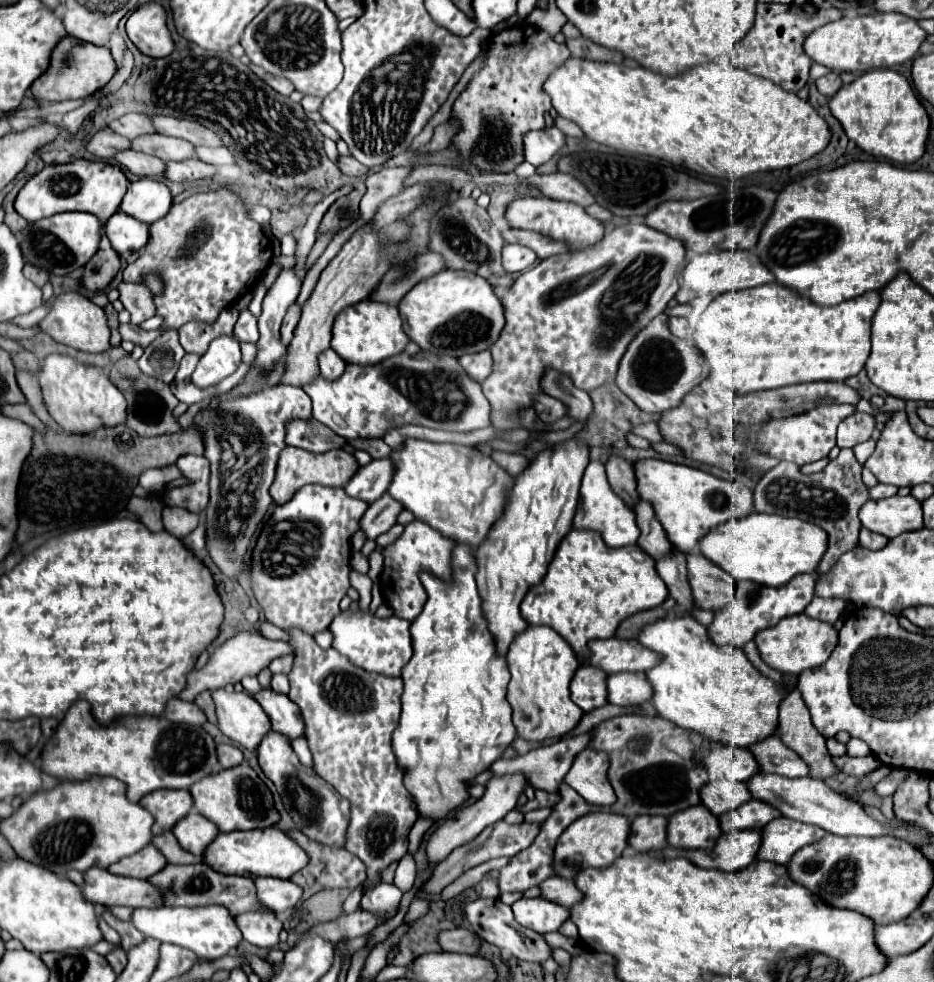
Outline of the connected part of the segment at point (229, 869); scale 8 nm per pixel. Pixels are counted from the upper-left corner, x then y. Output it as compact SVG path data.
M276 827L254 829L254 831L230 831L218 833L216 841L210 843L210 849L202 855L206 865L212 865L214 871L226 875L246 875L246 877L278 877L290 879L296 871L306 867L308 855L292 841L286 833Z

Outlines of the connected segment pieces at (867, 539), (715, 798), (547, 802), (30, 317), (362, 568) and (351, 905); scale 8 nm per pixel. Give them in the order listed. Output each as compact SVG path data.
M868 529L860 531L860 545L866 549L882 549L886 543L888 543L888 539L878 533L872 533Z
M720 779L720 781L706 783L700 789L700 799L714 815L722 815L722 813L736 809L742 803L750 801L752 795L750 795L746 783L732 783L728 779Z
M536 791L536 797L534 797L532 801L528 801L524 807L518 807L518 809L520 809L520 811L524 811L524 813L528 813L528 811L532 811L532 809L538 809L538 807L552 807L552 805L556 805L558 801L560 801L558 793Z
M44 303L40 307L32 310L30 313L14 318L13 323L21 325L22 327L31 327L40 323L46 317L49 310L50 305L48 303Z
M360 551L353 552L350 559L350 566L362 574L367 574L369 569L368 558L365 557Z
M364 883L360 884L354 891L350 893L344 902L344 913L349 914L358 910L362 898L362 891L364 890Z

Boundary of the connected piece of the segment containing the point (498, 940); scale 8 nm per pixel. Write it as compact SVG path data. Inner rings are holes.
M480 897L472 903L468 903L466 905L466 917L472 925L472 931L476 931L484 941L496 945L498 949L510 951L510 955L514 955L516 959L542 963L552 955L552 947L544 941L544 935L538 935L532 929L526 929L520 923L516 923L512 909L508 905L504 905L500 899L482 899Z

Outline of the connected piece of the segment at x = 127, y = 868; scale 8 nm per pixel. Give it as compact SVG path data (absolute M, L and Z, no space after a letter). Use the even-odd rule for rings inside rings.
M146 845L146 849L140 849L138 853L130 857L122 857L122 861L116 861L110 865L110 873L114 875L126 875L136 879L148 879L154 873L162 871L166 867L166 859L160 851L156 851L154 845Z

